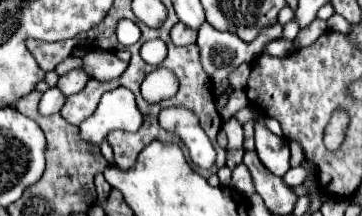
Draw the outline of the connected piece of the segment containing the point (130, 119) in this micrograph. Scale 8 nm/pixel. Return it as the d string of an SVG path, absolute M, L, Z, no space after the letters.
M114 89L102 95L98 109L80 125L80 137L92 145L102 143L104 133L114 129L134 133L142 127L142 113L136 109L130 89Z

